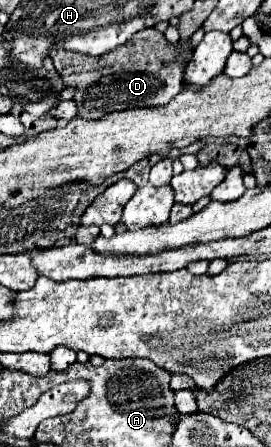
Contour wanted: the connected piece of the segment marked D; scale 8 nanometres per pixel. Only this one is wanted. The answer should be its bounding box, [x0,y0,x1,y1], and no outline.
[51,27,187,121]

